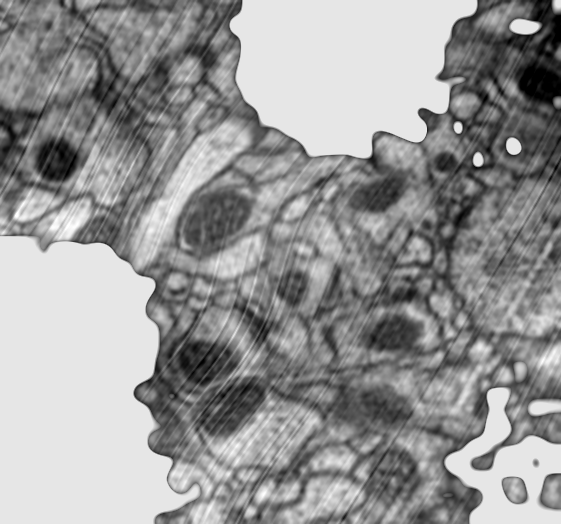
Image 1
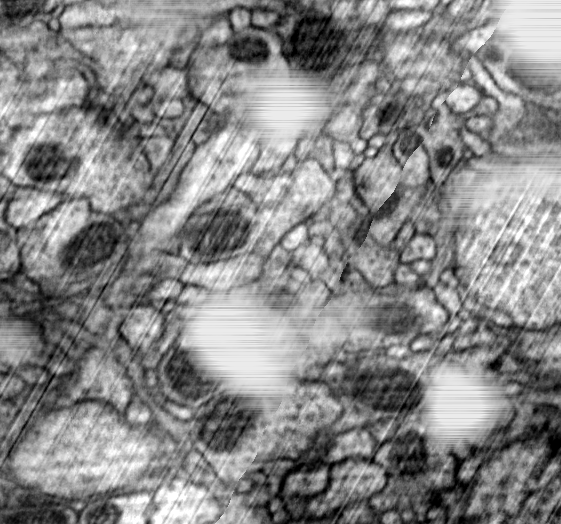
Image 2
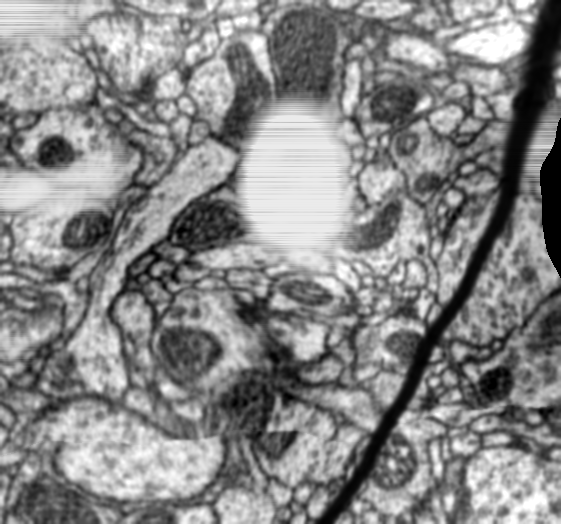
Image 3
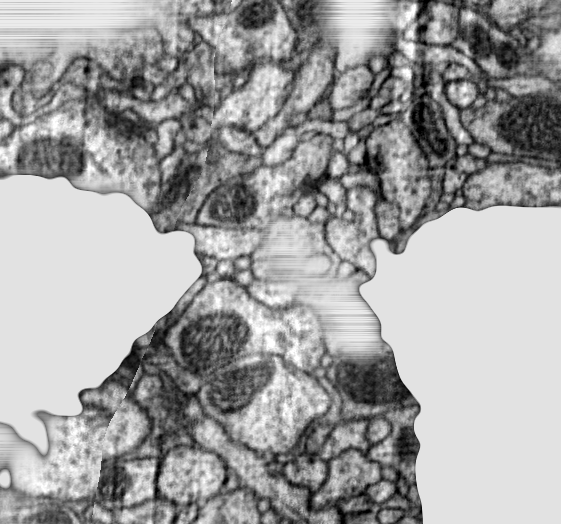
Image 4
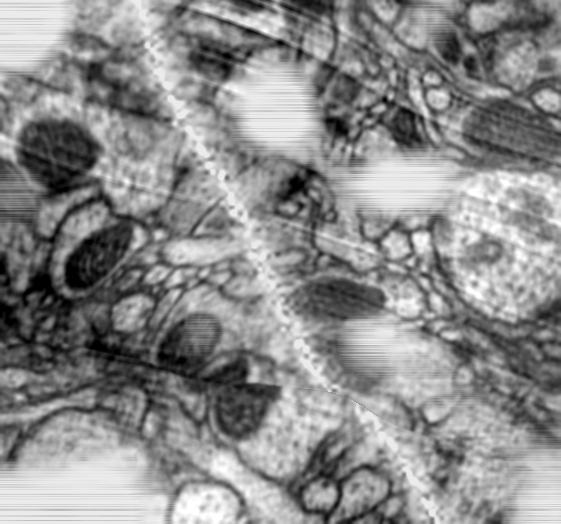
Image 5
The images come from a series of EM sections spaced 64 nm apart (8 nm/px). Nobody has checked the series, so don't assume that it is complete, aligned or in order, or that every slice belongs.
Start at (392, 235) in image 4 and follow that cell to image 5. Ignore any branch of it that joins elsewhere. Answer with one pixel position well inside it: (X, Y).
(374, 227)

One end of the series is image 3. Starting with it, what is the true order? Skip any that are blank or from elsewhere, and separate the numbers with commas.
3, 1, 2, 4, 5

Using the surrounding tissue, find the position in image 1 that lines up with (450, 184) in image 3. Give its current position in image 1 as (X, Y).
(469, 172)

